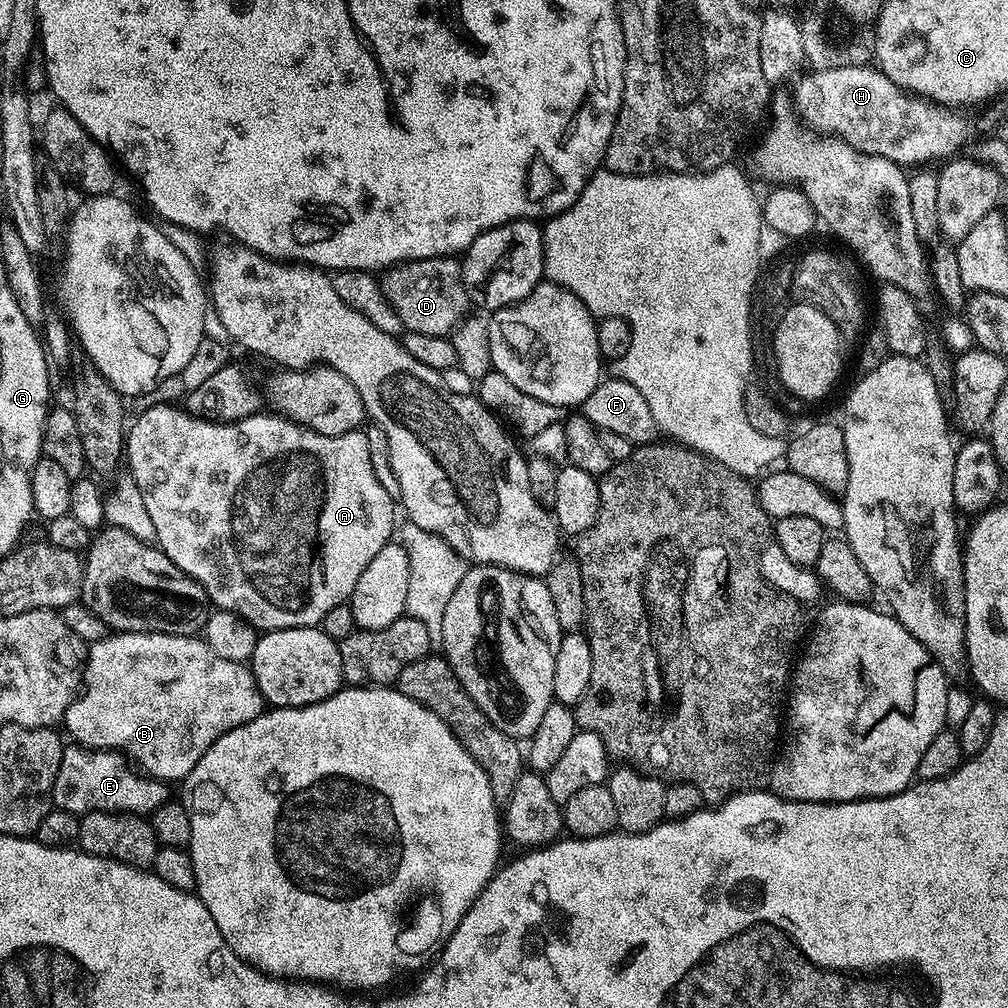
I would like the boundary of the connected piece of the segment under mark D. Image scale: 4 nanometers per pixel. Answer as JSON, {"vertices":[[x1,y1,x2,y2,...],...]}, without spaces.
{"vertices":[[435,256,425,260,409,260,403,264,397,264,383,273,382,283,388,301,394,306,394,310,398,310,398,318,402,318,407,331,451,337,456,327,469,315,468,291,462,278,461,261,456,256]]}

